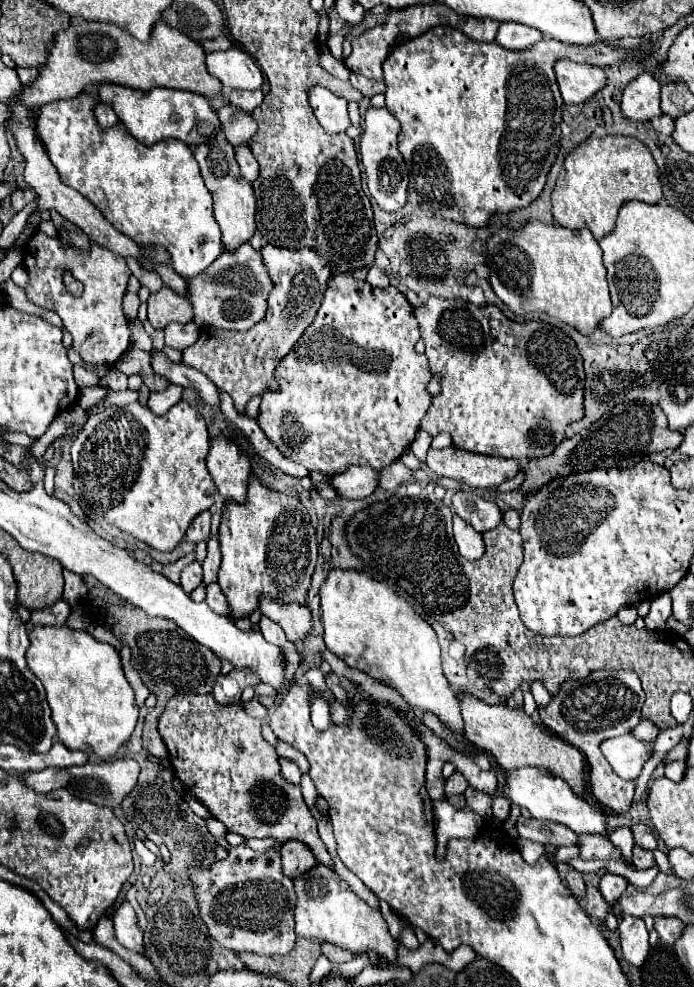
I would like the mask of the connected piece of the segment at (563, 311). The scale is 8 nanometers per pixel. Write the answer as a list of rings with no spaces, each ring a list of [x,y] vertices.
[[[534,219],[522,223],[518,229],[494,229],[486,241],[486,265],[490,267],[490,287],[516,315],[542,311],[588,335],[612,311],[602,249],[588,229],[570,231],[566,227],[556,227],[554,223],[542,223]]]

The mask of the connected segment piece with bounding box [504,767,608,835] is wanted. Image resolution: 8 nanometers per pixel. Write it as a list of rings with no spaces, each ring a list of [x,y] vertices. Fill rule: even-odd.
[[[522,767],[514,771],[506,771],[506,781],[508,781],[508,787],[504,797],[522,809],[528,809],[534,819],[550,819],[550,821],[568,825],[576,833],[588,833],[588,835],[606,833],[606,817],[608,817],[606,811],[598,803],[590,805],[586,797],[576,795],[572,787],[558,775],[538,767]]]

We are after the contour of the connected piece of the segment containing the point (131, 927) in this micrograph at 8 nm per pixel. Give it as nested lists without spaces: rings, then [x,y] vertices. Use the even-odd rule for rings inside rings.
[[[128,901],[114,911],[114,929],[118,943],[122,943],[126,949],[142,953],[142,931],[138,927],[136,911]]]

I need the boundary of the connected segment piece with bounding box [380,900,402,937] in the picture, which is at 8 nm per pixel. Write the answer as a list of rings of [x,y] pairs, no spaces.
[[[380,900],[380,913],[382,913],[384,921],[388,923],[388,931],[390,931],[390,935],[392,935],[392,937],[398,937],[398,935],[400,935],[400,929],[402,929],[402,921],[400,921],[400,917],[390,909],[388,903],[382,900]]]

